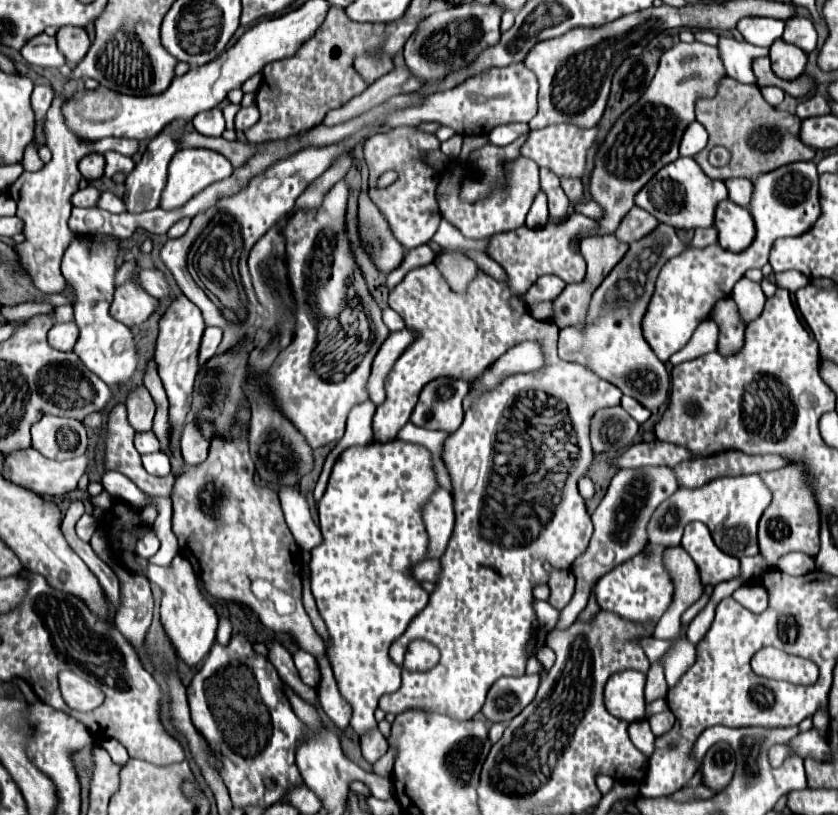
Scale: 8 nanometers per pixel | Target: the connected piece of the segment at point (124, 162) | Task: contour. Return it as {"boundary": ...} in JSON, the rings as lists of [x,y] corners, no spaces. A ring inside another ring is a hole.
{"boundary":[[[107,151],[105,153],[105,177],[113,177],[117,171],[131,173],[133,167],[135,167],[135,163],[133,163],[131,157],[119,155],[115,151]]]}

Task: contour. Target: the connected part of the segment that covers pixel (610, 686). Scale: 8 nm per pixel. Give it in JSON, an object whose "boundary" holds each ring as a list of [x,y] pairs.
{"boundary":[[[623,671],[609,677],[603,693],[605,707],[611,715],[625,721],[641,721],[645,717],[645,675]]]}

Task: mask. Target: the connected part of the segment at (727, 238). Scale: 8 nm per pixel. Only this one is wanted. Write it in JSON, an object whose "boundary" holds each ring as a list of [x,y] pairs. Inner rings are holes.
{"boundary":[[[725,199],[715,209],[715,229],[717,241],[727,251],[743,251],[753,241],[755,225],[747,213],[747,209],[735,205],[733,201]]]}

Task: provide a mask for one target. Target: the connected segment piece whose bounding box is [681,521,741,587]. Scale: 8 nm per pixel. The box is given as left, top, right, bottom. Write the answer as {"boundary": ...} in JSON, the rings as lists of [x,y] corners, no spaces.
{"boundary":[[[695,521],[685,527],[681,547],[691,555],[695,561],[701,583],[715,587],[721,581],[731,581],[731,579],[741,579],[741,565],[737,557],[731,557],[723,553],[711,539],[709,529]]]}

